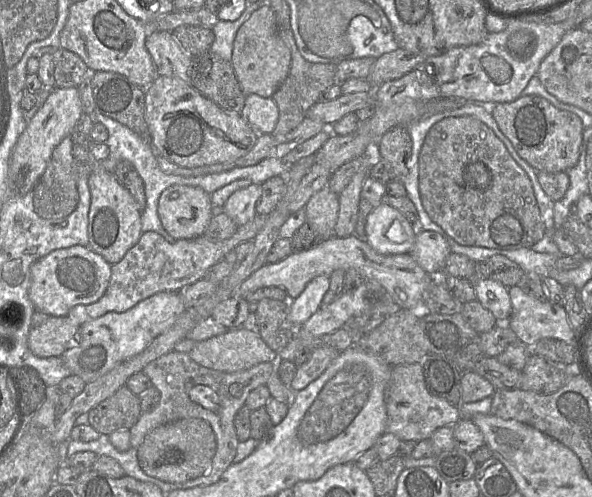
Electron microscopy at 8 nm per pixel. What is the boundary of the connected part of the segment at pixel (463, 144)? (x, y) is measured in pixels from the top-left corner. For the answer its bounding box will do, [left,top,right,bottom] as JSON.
[419,116,547,248]

